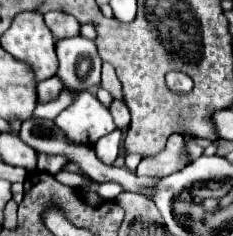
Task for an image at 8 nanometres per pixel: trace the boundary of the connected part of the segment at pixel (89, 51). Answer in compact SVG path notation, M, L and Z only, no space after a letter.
M81 35L75 38L63 38L55 42L59 70L63 86L71 90L89 90L99 88L101 84L102 60L93 40Z

